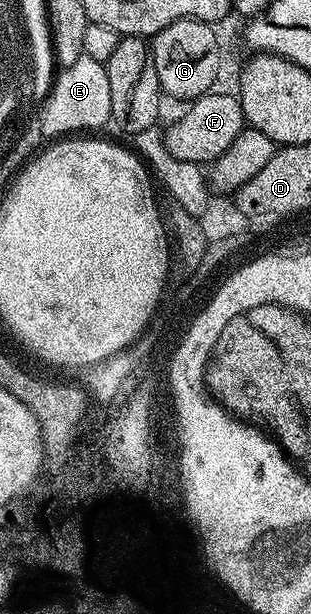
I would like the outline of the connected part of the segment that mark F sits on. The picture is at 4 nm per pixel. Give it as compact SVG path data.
M210 91L194 99L183 118L175 121L164 131L168 151L179 161L191 162L203 166L214 163L231 146L233 140L246 127L244 110L236 95Z

